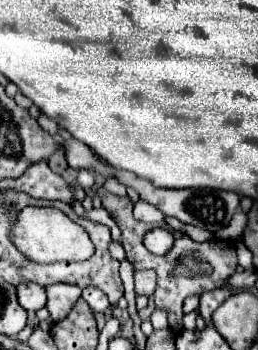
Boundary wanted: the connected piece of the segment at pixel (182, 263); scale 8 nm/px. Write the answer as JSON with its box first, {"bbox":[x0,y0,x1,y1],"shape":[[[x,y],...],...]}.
{"bbox":[98,189,238,333],"shape":[[[98,189],[98,197],[102,201],[102,207],[116,219],[116,215],[124,213],[124,249],[126,249],[126,259],[134,265],[134,269],[154,269],[158,273],[158,287],[154,293],[154,303],[156,309],[164,309],[168,313],[168,323],[174,333],[182,331],[182,301],[188,297],[192,291],[212,291],[224,285],[224,281],[232,275],[232,271],[238,267],[236,259],[236,247],[232,241],[208,241],[202,245],[194,245],[184,233],[170,229],[170,233],[176,239],[176,245],[168,255],[154,255],[150,253],[142,239],[148,231],[152,231],[152,225],[140,223],[132,217],[132,203],[128,197],[116,197],[108,193],[106,189]]]}

